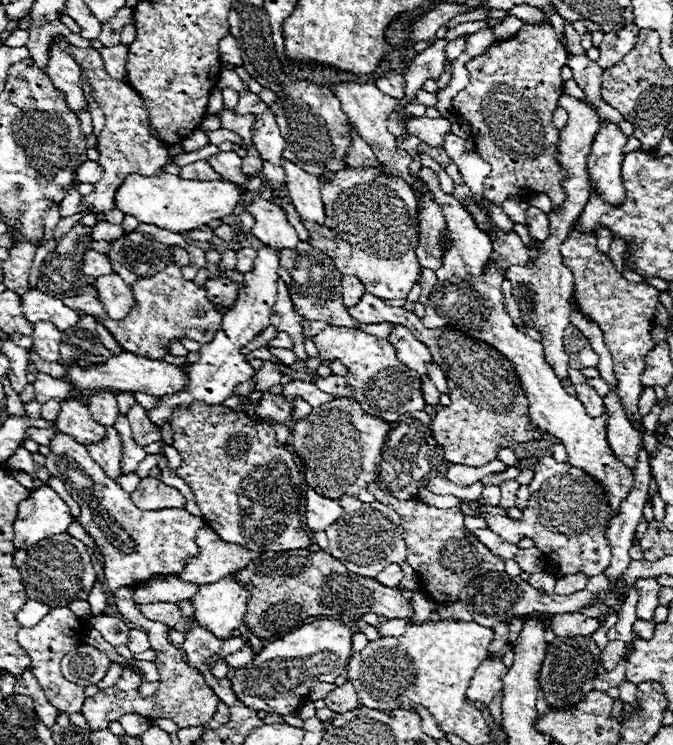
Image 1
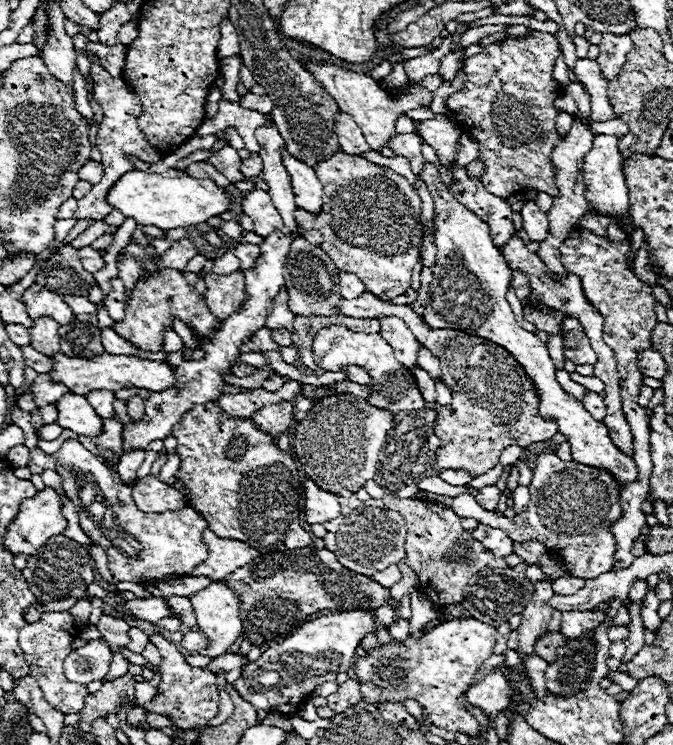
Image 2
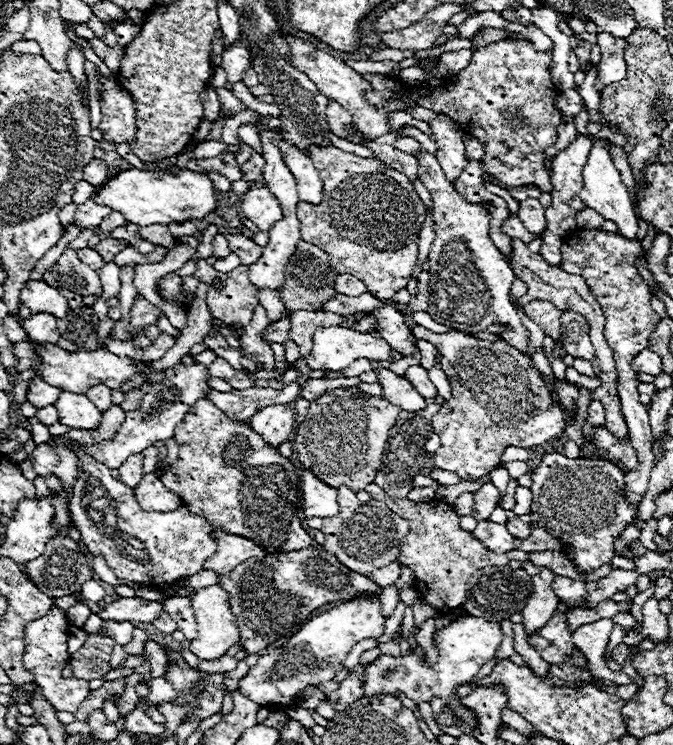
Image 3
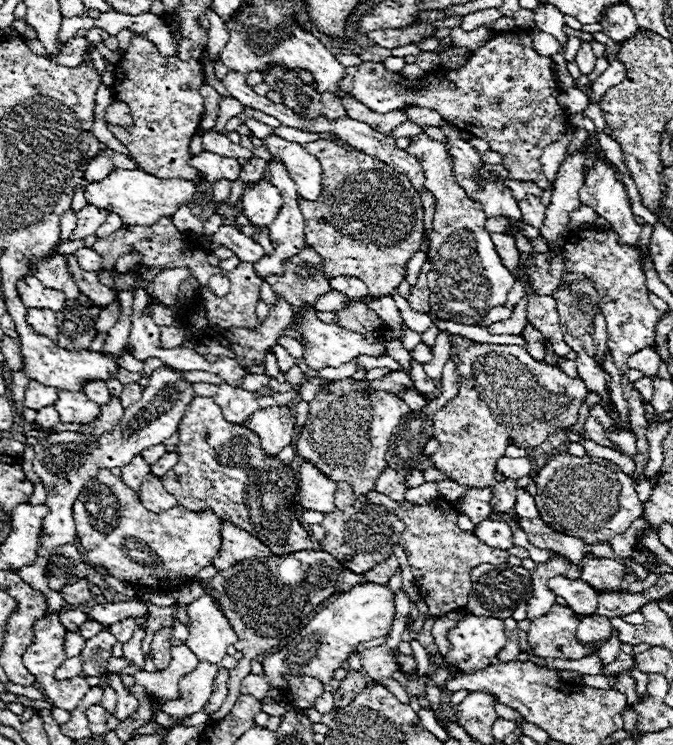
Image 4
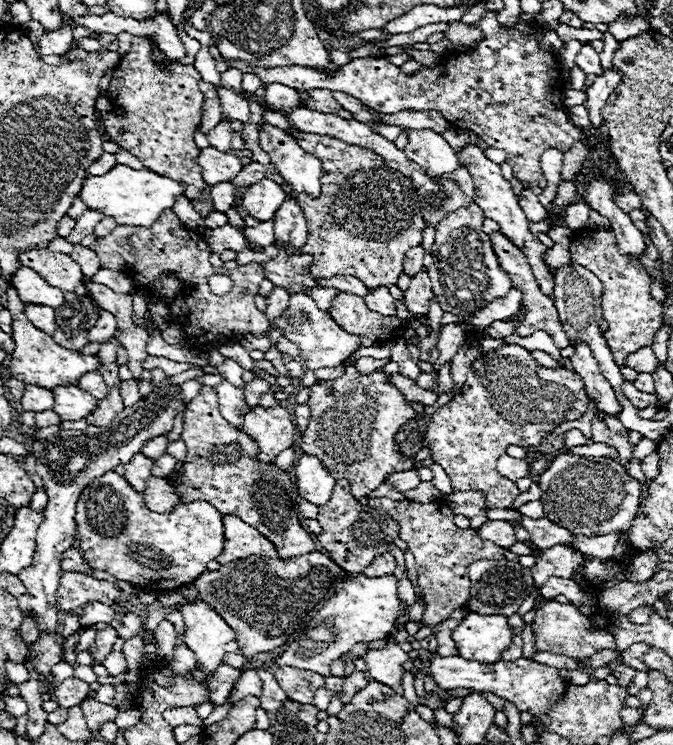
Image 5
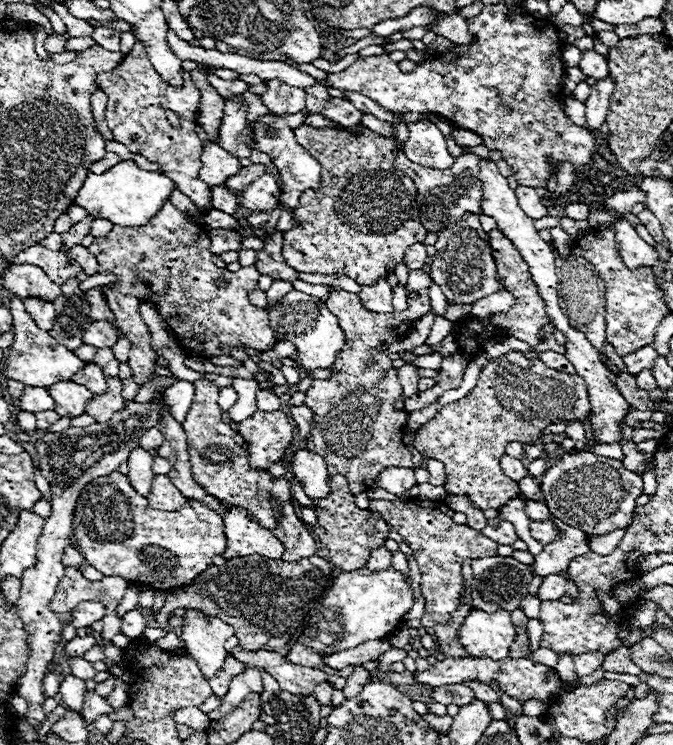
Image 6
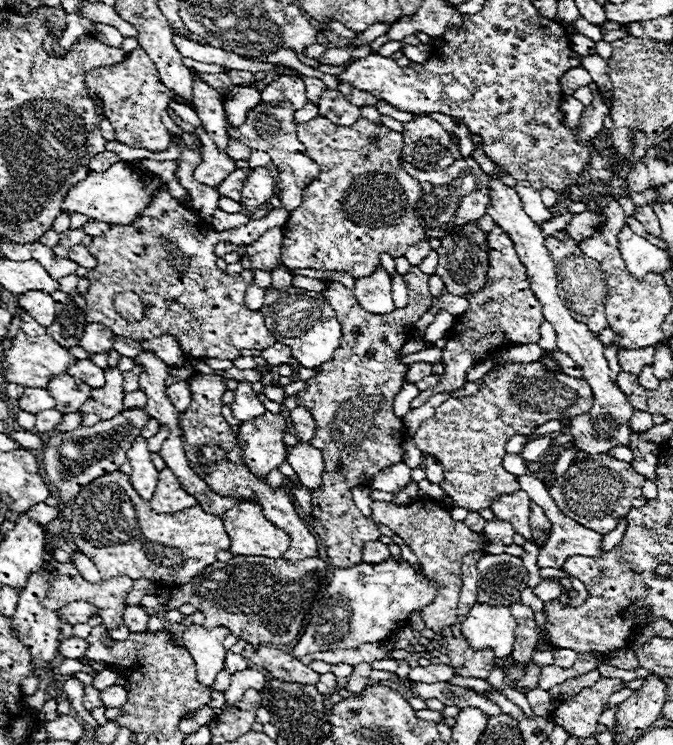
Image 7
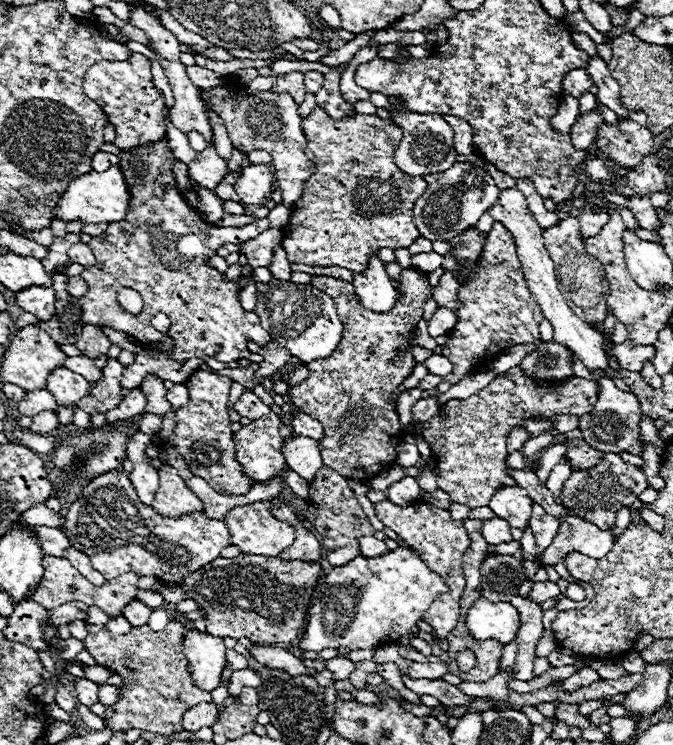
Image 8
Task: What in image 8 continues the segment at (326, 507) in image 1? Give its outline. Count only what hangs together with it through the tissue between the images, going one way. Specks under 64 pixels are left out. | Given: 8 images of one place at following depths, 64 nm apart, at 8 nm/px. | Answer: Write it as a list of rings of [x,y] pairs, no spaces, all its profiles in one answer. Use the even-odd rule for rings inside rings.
[[[292,436],[284,442],[284,458],[288,466],[304,478],[308,484],[316,480],[316,472],[324,466],[318,450],[318,442],[312,438]]]

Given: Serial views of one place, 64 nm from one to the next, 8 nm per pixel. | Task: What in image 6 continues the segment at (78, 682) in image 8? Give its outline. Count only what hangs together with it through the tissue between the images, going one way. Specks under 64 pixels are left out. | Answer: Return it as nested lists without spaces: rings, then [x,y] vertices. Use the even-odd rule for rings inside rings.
[[[88,690],[86,692],[86,700],[84,700],[84,708],[82,708],[82,716],[84,716],[84,720],[88,722],[88,724],[94,724],[94,720],[100,716],[100,714],[104,714],[104,716],[108,716],[112,712],[112,708],[110,708],[110,704],[106,702],[106,700],[102,700],[94,690]]]

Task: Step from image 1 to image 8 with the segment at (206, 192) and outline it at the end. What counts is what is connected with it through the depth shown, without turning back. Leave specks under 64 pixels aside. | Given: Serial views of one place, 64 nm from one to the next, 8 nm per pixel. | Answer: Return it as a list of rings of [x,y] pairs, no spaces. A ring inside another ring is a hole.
[[[118,166],[106,170],[106,172],[88,172],[76,180],[70,182],[68,190],[62,194],[60,204],[56,206],[56,218],[62,218],[66,222],[80,218],[84,224],[98,224],[98,222],[120,222],[126,218],[130,208],[130,192],[124,182],[124,176]]]

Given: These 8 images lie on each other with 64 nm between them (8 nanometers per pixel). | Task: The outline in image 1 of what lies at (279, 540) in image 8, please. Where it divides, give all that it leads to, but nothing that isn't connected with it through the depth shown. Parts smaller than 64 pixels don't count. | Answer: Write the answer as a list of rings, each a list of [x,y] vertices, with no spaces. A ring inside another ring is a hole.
[[[204,526],[196,532],[196,544],[200,556],[192,556],[186,560],[186,566],[180,574],[176,574],[184,582],[194,584],[210,584],[220,580],[222,576],[242,570],[250,564],[258,554],[254,550],[242,548],[238,544],[226,544],[212,528]]]

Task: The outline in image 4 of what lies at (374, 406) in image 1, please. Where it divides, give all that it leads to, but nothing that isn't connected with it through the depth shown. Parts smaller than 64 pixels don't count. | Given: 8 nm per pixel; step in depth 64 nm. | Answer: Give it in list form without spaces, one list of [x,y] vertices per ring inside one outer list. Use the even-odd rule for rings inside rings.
[[[306,306],[304,308],[304,320],[302,320],[302,332],[306,338],[306,350],[304,350],[304,362],[312,370],[322,370],[326,366],[342,366],[358,356],[384,356],[386,354],[386,342],[382,338],[362,338],[358,332],[346,330],[338,324],[324,324],[316,318],[316,310]],[[406,388],[404,392],[400,392],[400,394],[396,394],[400,400],[404,400],[408,406],[410,406],[410,410],[422,410],[424,406],[426,406],[426,398],[424,396],[420,396],[414,388]]]

